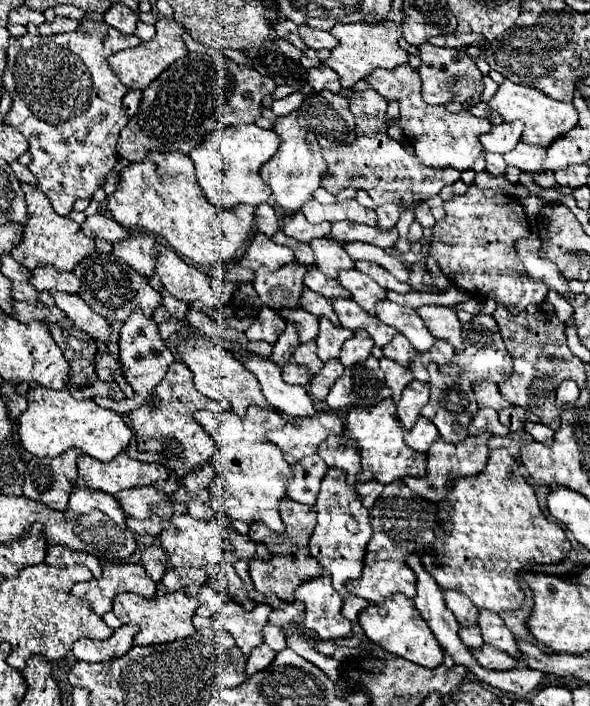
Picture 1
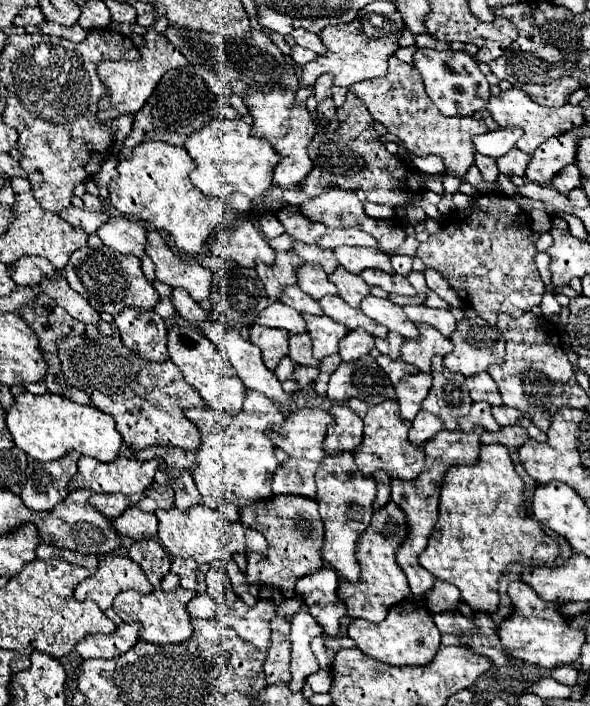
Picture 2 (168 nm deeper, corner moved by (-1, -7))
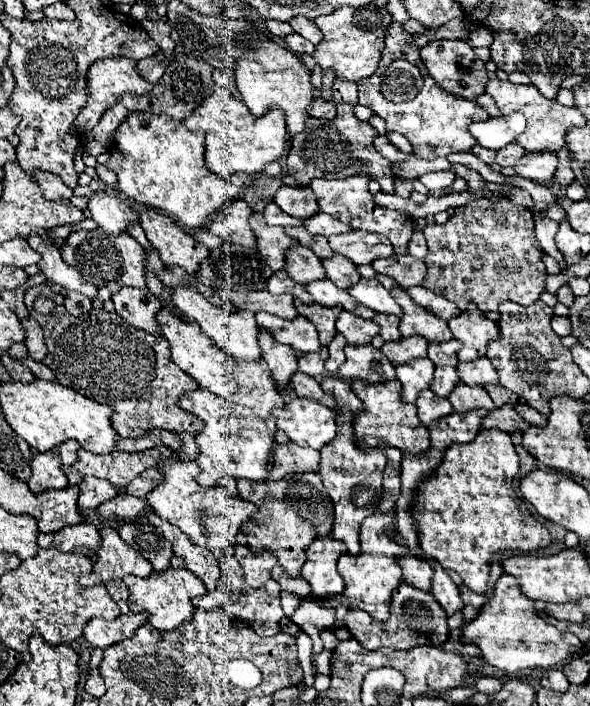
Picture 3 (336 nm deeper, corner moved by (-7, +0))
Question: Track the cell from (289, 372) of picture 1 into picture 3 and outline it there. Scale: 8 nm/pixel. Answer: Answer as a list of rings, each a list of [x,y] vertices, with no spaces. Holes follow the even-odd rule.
[[[323,347],[319,353],[303,353],[299,355],[299,371],[311,377],[321,377],[325,373],[323,369],[325,359],[327,359],[327,347]]]

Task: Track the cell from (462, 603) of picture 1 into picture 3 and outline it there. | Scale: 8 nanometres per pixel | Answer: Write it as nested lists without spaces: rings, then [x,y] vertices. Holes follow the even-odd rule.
[[[405,553],[399,559],[399,567],[403,569],[403,581],[407,581],[409,585],[423,589],[423,591],[431,591],[431,565],[423,559],[419,559],[413,553]]]

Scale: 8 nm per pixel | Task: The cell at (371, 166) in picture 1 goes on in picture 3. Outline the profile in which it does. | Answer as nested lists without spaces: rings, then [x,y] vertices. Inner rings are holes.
[[[339,103],[337,115],[329,121],[311,117],[307,121],[307,129],[299,133],[299,137],[291,137],[291,149],[287,155],[287,171],[295,177],[299,185],[309,185],[311,179],[323,177],[323,179],[345,179],[353,175],[355,171],[365,171],[371,175],[371,179],[381,183],[383,193],[393,193],[393,171],[391,163],[381,157],[373,147],[373,137],[377,137],[377,131],[371,127],[371,123],[359,121],[353,115],[353,105]]]

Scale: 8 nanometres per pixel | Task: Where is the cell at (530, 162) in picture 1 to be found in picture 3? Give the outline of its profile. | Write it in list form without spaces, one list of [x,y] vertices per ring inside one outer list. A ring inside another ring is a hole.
[[[509,143],[509,145],[505,145],[503,149],[499,149],[497,151],[497,157],[495,157],[495,163],[497,165],[501,165],[501,167],[513,167],[521,157],[525,155],[525,151],[523,151],[523,147],[519,145],[519,143]]]

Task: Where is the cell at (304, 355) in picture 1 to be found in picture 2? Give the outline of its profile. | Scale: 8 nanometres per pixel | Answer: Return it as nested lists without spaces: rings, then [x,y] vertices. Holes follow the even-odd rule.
[[[307,334],[289,338],[289,358],[299,366],[319,366],[319,362],[311,356],[311,340]]]

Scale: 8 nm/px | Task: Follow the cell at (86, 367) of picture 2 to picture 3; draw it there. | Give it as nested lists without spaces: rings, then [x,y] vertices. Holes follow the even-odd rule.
[[[47,283],[31,287],[25,293],[25,305],[45,335],[47,355],[43,363],[55,373],[61,385],[109,405],[113,409],[111,427],[119,437],[137,437],[149,429],[167,429],[173,433],[199,433],[203,429],[199,417],[177,405],[177,399],[197,389],[199,383],[171,361],[167,339],[127,325],[115,311],[109,313],[93,307],[89,313],[75,317],[65,309],[63,301],[65,297],[55,293]],[[37,295],[49,295],[55,301],[53,315],[45,317],[33,309]]]

